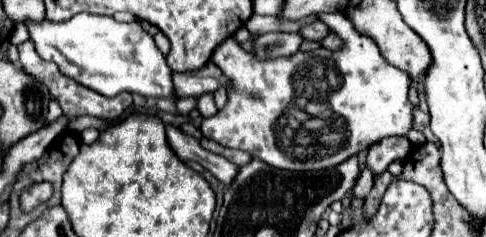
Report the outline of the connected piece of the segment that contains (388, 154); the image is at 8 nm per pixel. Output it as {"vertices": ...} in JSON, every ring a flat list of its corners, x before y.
{"vertices":[[387,138,379,144,373,144,367,154,367,168,377,178,387,170,393,160,403,160,411,152,411,142,407,138]]}

